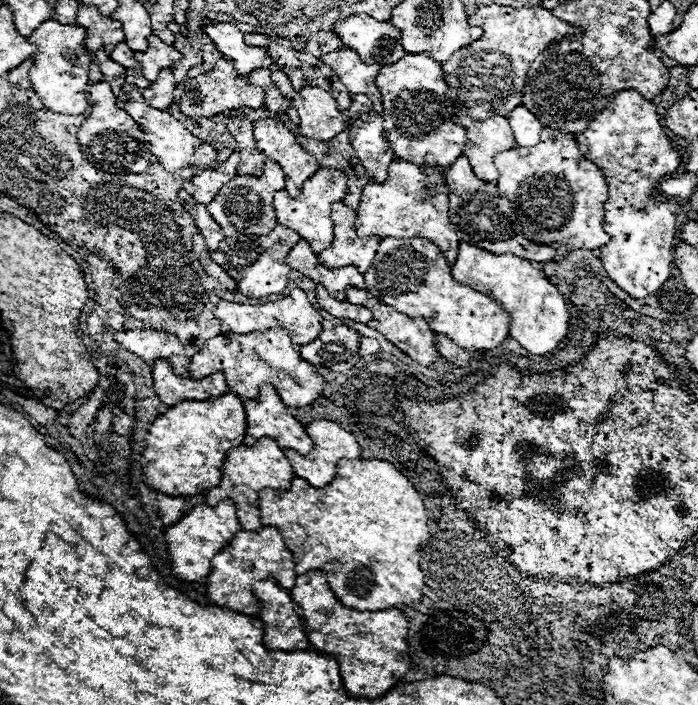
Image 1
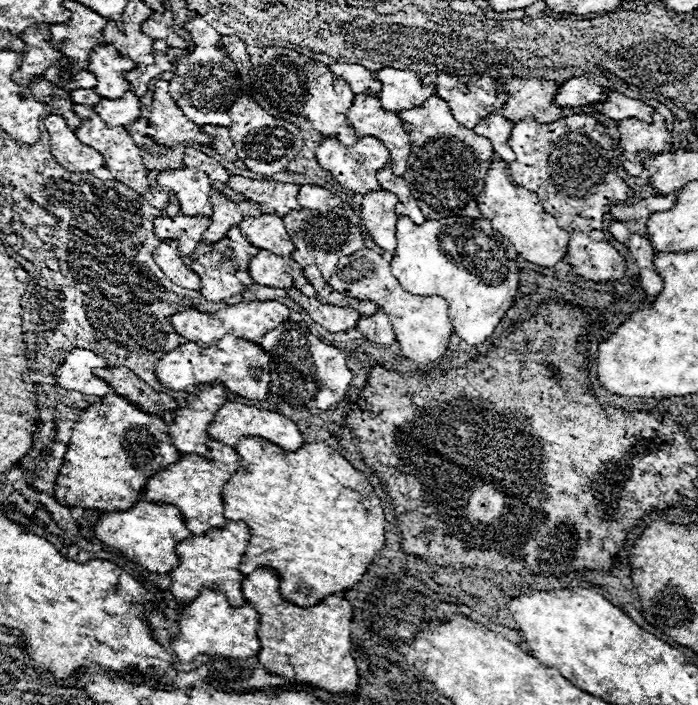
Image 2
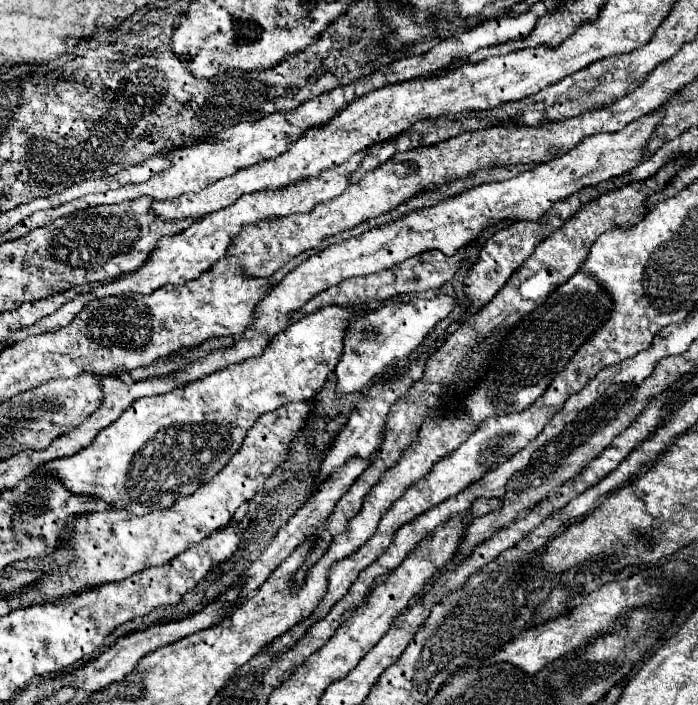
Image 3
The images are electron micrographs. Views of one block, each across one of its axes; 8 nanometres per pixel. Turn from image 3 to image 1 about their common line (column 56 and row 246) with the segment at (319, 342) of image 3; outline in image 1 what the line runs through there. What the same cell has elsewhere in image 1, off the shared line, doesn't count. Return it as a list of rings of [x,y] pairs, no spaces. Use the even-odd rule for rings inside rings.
[[[460,242],[458,258],[450,268],[452,268],[452,278],[456,282],[492,296],[492,300],[496,300],[510,314],[508,332],[528,352],[538,356],[552,352],[566,336],[568,320],[570,320],[566,302],[558,292],[558,288],[550,284],[548,278],[544,278],[540,270],[534,268],[528,260],[516,258],[512,254],[496,256],[484,248],[472,246],[468,242]]]

